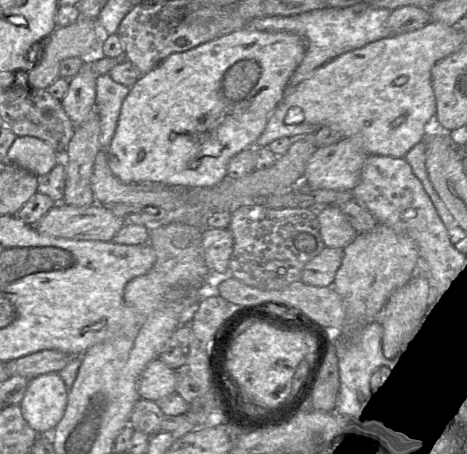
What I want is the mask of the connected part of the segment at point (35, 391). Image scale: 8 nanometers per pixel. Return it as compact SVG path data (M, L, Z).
M48 373L29 380L20 402L21 412L38 434L52 434L62 419L68 402L68 391L59 373Z

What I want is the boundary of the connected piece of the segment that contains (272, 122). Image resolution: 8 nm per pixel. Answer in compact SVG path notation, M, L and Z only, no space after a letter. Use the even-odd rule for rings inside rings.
M280 102L269 118L263 133L254 144L255 147L268 146L274 140L284 136L303 136L312 134L320 127L306 122L287 124L285 123L286 114L286 105Z

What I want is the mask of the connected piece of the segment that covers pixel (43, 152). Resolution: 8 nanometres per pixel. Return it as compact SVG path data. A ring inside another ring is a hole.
M18 136L10 146L6 161L34 175L48 174L58 163L57 152L47 142L31 136Z

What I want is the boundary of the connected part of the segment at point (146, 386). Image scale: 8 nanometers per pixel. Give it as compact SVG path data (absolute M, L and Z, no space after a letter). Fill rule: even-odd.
M155 358L138 379L138 393L140 398L157 402L175 392L176 382L177 371Z

